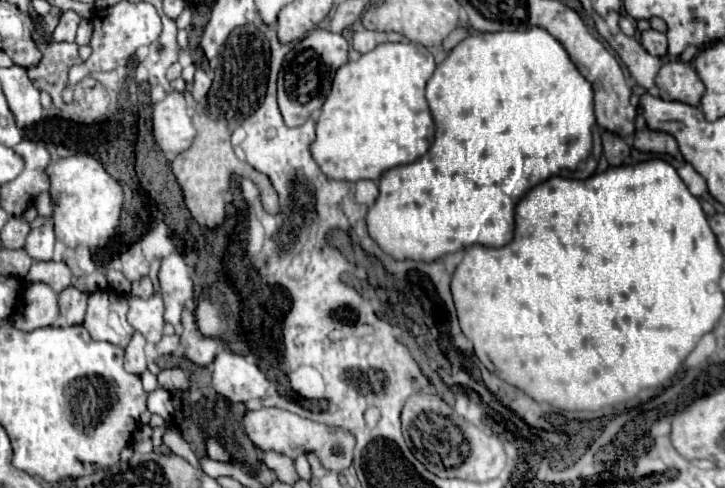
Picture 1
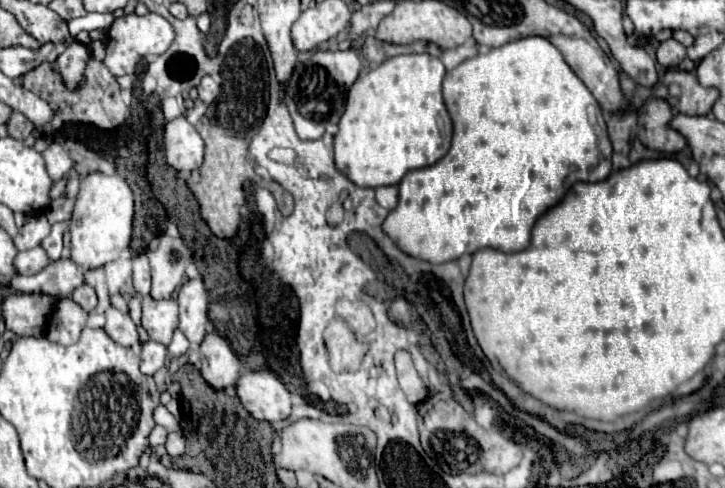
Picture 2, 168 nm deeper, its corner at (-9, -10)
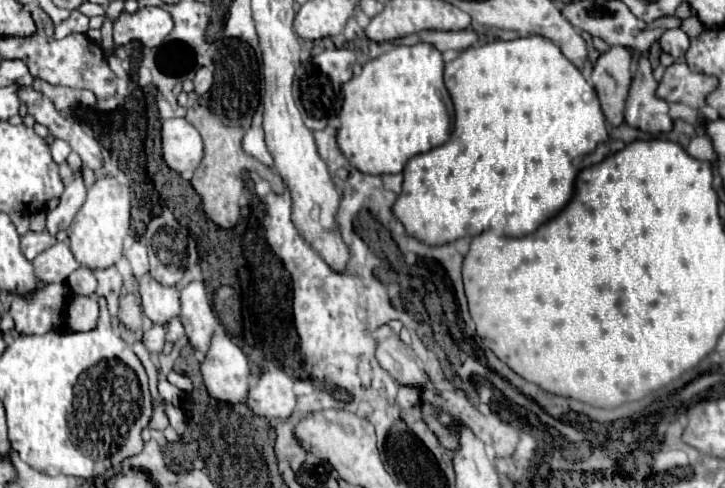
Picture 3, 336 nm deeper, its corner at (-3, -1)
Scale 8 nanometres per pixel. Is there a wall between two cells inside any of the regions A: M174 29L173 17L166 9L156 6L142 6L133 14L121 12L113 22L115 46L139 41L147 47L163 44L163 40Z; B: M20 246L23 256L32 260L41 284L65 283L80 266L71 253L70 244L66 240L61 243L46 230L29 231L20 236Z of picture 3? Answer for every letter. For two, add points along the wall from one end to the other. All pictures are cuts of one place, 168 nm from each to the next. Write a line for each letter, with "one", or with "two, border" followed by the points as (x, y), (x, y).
A: one
B: two, border (56, 239), (51, 246), (45, 248), (32, 260)

